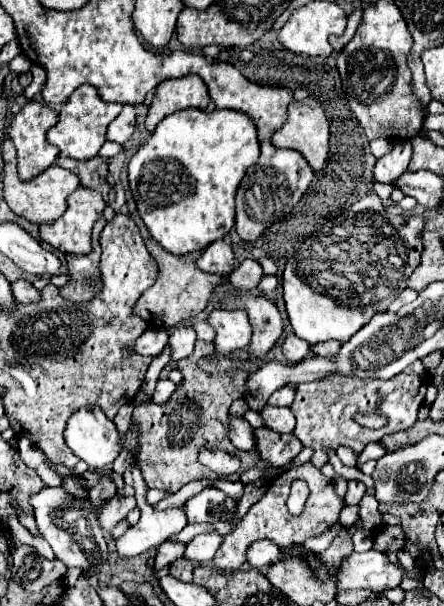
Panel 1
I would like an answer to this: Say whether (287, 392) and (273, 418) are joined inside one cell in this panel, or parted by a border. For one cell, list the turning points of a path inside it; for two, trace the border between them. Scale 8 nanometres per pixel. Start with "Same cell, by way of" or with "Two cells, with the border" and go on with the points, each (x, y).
Two cells, with the border (267, 404), (273, 405), (277, 408), (290, 408)

